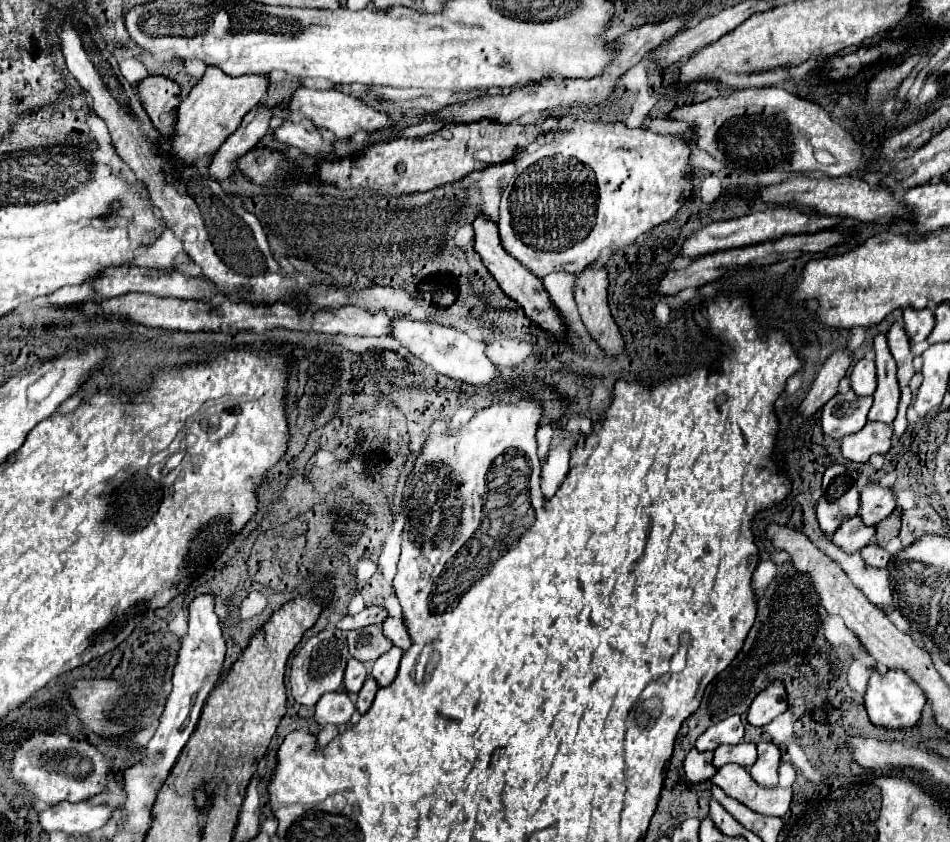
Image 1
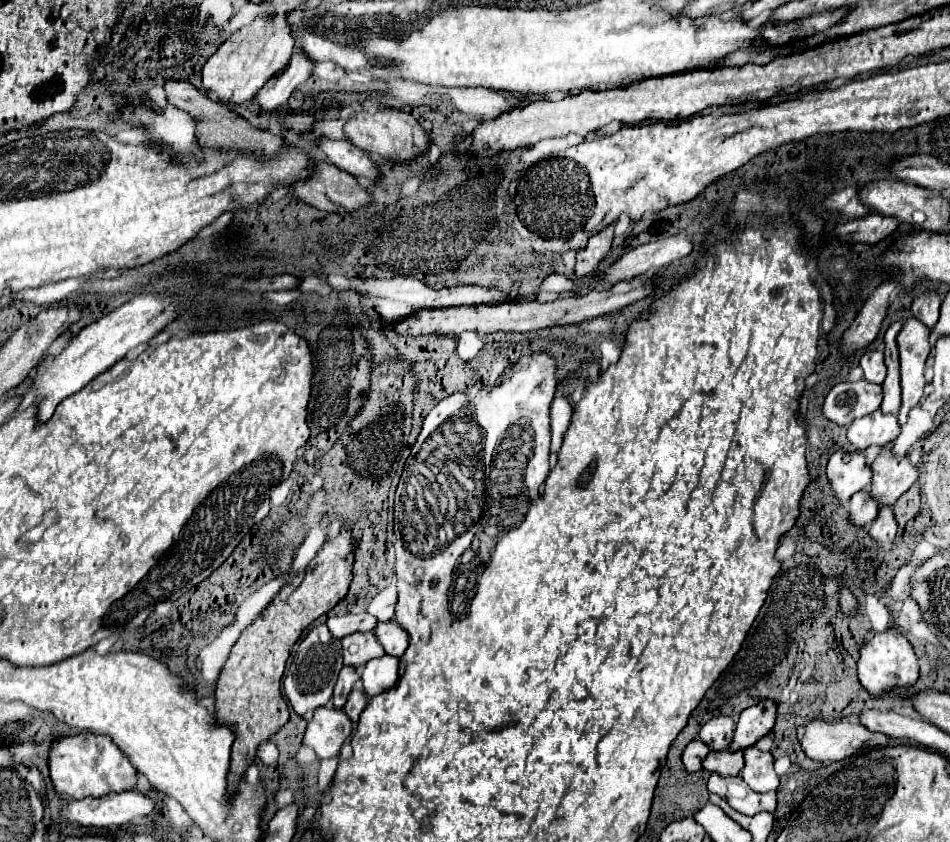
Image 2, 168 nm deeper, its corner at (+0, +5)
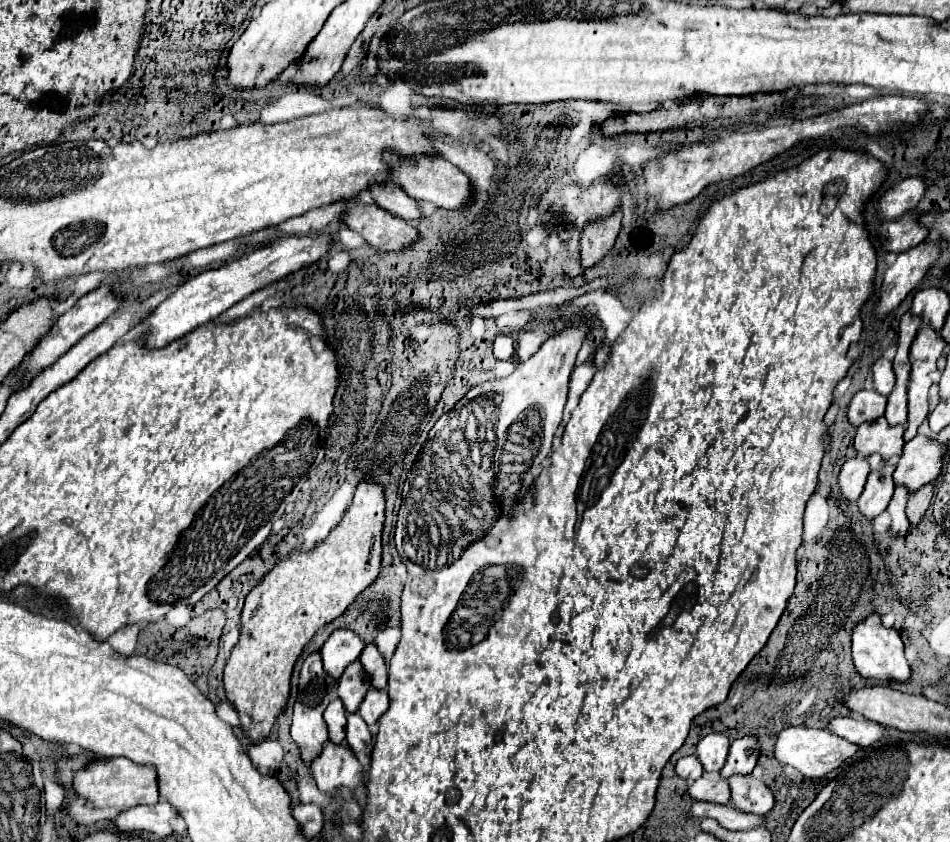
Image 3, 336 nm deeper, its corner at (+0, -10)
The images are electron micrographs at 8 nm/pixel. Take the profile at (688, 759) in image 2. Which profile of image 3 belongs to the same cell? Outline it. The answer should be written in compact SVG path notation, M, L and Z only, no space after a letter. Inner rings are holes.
M684 756L676 764L676 774L688 782L694 782L704 774L704 768L696 756Z

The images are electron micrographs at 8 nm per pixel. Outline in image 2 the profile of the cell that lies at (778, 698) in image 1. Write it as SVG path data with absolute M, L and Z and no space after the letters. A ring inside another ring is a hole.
M760 701L754 707L744 709L736 723L734 731L734 741L730 743L730 751L744 751L752 745L756 745L764 735L770 733L776 721L776 705L774 701Z

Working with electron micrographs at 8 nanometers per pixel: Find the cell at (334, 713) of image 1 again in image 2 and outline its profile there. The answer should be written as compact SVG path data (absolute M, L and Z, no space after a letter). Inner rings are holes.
M320 707L314 711L304 733L304 745L310 747L318 759L338 757L344 741L352 735L352 721L344 711Z

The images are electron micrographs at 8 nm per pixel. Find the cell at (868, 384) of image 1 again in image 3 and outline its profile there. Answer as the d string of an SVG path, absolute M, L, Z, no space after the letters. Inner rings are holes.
M878 358L872 364L872 378L874 378L874 390L882 396L888 396L894 388L894 372L892 372L892 362Z

